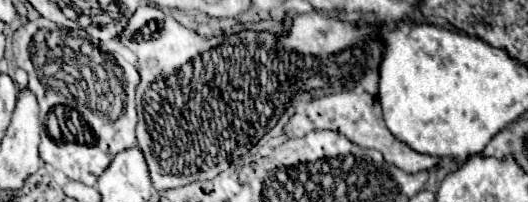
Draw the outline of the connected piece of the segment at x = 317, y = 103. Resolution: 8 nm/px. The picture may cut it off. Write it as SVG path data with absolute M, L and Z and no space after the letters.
M363 89L341 91L341 93L331 93L331 95L317 97L317 99L313 99L307 105L307 111L305 113L295 113L287 121L287 125L283 127L285 135L291 133L293 137L303 137L305 133L315 131L315 129L329 129L329 131L335 131L335 133L345 135L351 143L355 143L359 147L377 149L377 151L383 153L383 157L387 159L387 163L399 167L401 171L411 173L411 175L413 173L419 173L419 171L425 171L425 169L431 169L439 161L439 159L435 159L431 155L421 155L421 153L413 151L409 145L397 141L391 135L391 131L385 127L383 111L381 111L379 101L373 95L367 95L367 91L363 91Z

